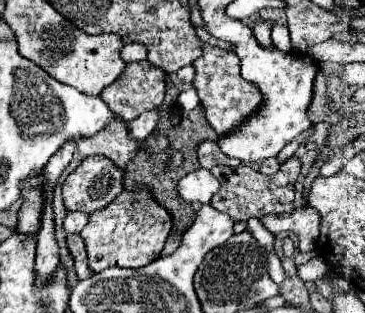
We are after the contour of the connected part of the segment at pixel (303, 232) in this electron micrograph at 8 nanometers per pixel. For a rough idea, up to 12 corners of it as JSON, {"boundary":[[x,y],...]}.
{"boundary":[[312,207],[266,215],[262,223],[274,236],[285,231],[312,251],[320,215]]}

